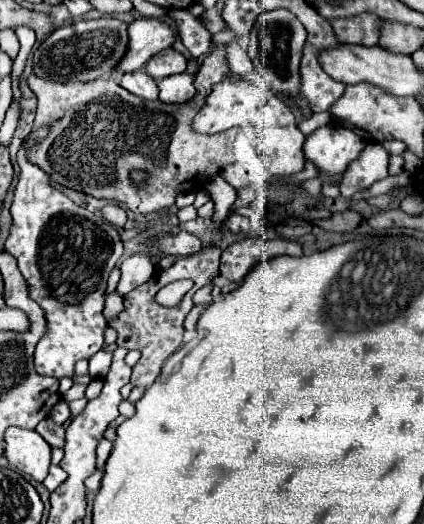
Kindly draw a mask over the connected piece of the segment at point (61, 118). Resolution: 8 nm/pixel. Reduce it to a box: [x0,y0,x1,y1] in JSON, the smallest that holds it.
[26,45,236,213]

